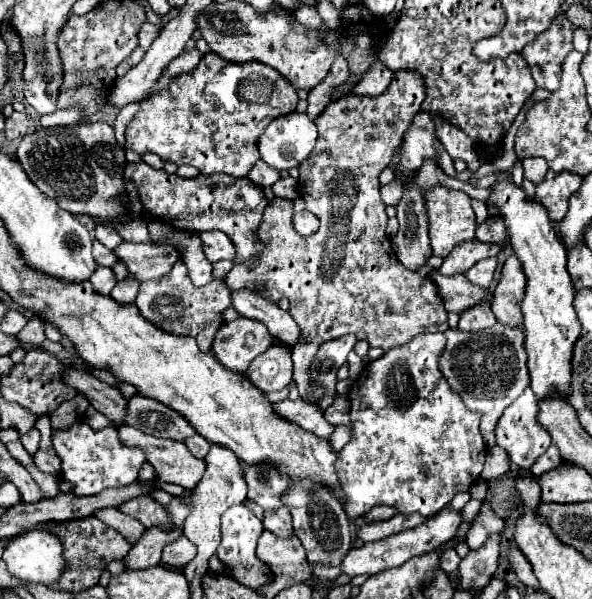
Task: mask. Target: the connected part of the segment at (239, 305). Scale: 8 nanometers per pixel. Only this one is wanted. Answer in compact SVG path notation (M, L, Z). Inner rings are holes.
M239 290L231 294L233 294L233 308L245 318L255 318L263 322L269 328L271 336L277 338L281 344L295 346L297 342L301 342L301 328L299 324L295 324L289 312L281 310L277 304L263 300L261 296L249 290Z

